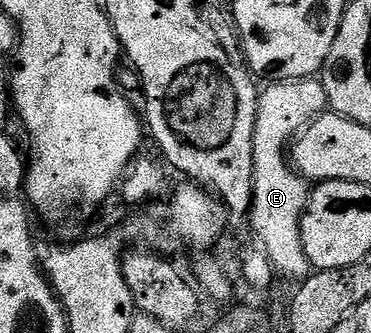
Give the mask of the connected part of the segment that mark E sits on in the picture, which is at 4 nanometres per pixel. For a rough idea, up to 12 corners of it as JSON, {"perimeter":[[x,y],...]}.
{"perimeter":[[319,78],[259,92],[252,231],[303,281],[309,184],[286,152],[328,98]]}

